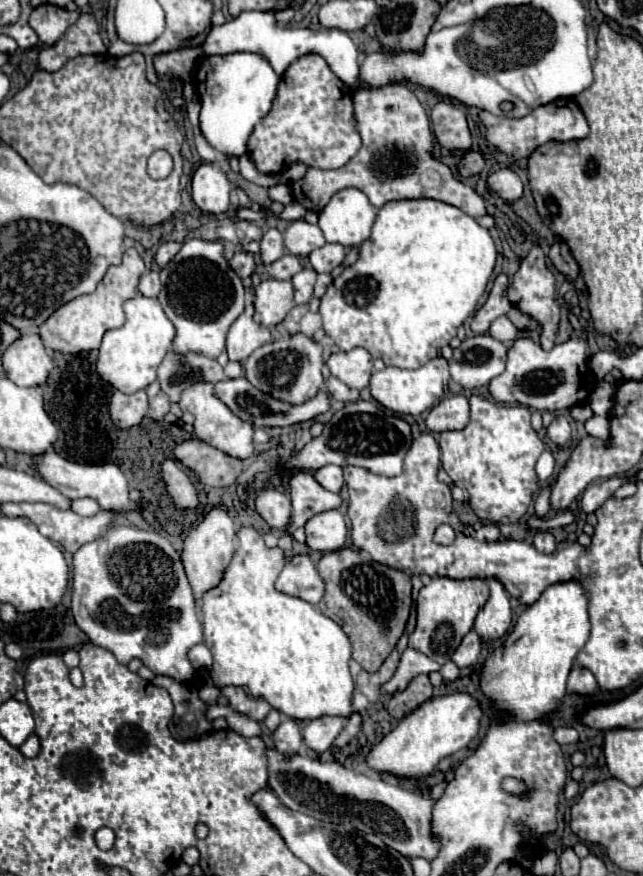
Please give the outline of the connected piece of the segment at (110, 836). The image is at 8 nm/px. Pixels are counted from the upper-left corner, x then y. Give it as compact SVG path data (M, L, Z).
M100 827L96 831L96 845L98 847L112 847L114 845L114 831L110 827Z

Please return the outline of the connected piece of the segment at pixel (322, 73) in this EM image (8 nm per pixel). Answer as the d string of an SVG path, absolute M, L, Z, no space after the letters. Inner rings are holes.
M302 55L280 77L278 95L270 113L254 127L248 139L248 157L254 161L260 173L278 175L286 171L292 163L304 163L306 167L318 169L338 169L344 167L362 147L362 139L356 131L356 119L352 113L352 91L332 73L328 63L320 55Z

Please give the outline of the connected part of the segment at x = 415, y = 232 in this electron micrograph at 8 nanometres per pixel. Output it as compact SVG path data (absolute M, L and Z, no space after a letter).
M400 199L400 201L388 201L382 205L382 209L378 211L378 217L374 221L372 227L372 235L360 245L360 253L358 253L358 261L350 267L346 267L342 271L340 277L334 279L334 283L328 287L328 291L322 297L320 303L320 315L324 321L324 331L326 335L342 349L342 351L350 351L354 347L364 347L374 359L384 359L386 365L392 367L402 367L402 369L418 369L424 363L428 363L430 359L438 357L440 347L448 345L448 341L452 337L456 337L456 329L464 323L466 317L470 317L476 311L478 299L484 295L486 291L486 283L492 275L496 263L496 245L488 233L488 229L480 227L470 215L466 215L462 209L436 201L436 199Z

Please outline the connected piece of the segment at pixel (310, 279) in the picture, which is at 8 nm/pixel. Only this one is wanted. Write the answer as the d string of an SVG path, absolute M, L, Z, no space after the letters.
M306 267L302 269L298 275L294 275L292 279L294 283L294 291L296 291L296 303L308 303L310 297L312 297L312 289L314 289L314 283L316 283L316 271Z

